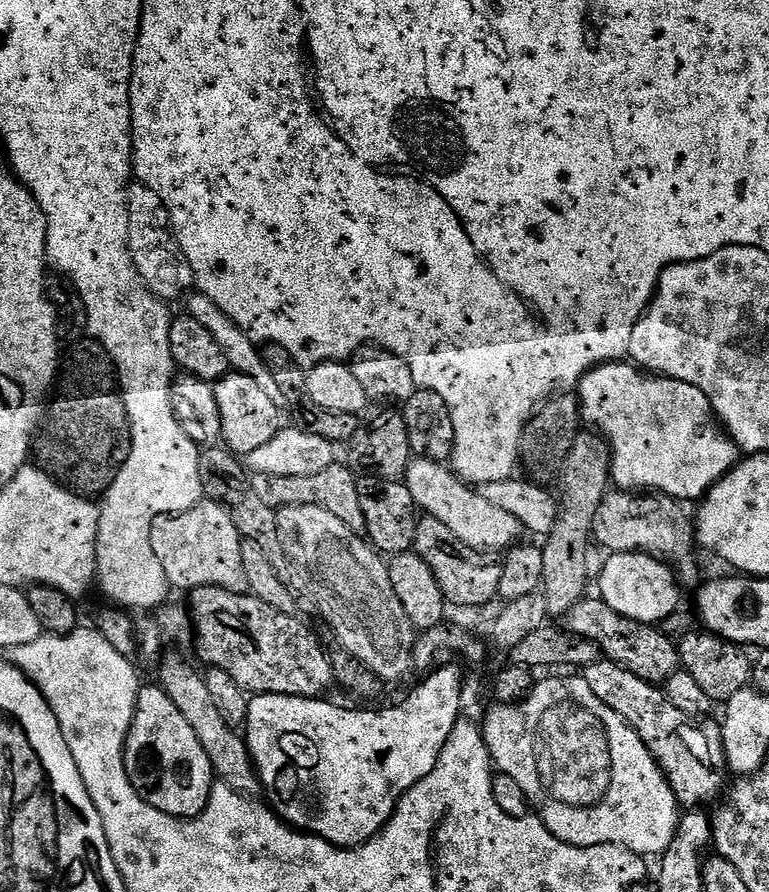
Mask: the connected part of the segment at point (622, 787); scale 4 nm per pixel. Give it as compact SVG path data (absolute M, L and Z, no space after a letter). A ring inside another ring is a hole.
M642 738L632 740L632 748L610 748L610 755L612 758L610 769L612 785L610 790L604 793L604 801L601 802L601 805L595 807L595 827L604 828L605 836L602 836L602 840L605 844L617 844L623 848L629 848L636 855L645 858L659 857L672 845L677 832L680 831L682 805L676 798L675 790L659 761L643 744Z

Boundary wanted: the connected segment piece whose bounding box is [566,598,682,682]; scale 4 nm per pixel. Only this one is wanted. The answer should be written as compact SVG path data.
M581 598L569 612L566 613L567 627L578 636L593 640L606 651L607 659L614 660L627 668L636 676L649 682L668 680L681 667L680 649L675 639L671 640L659 627L643 624L634 618L626 618L618 614L604 600L599 598Z

